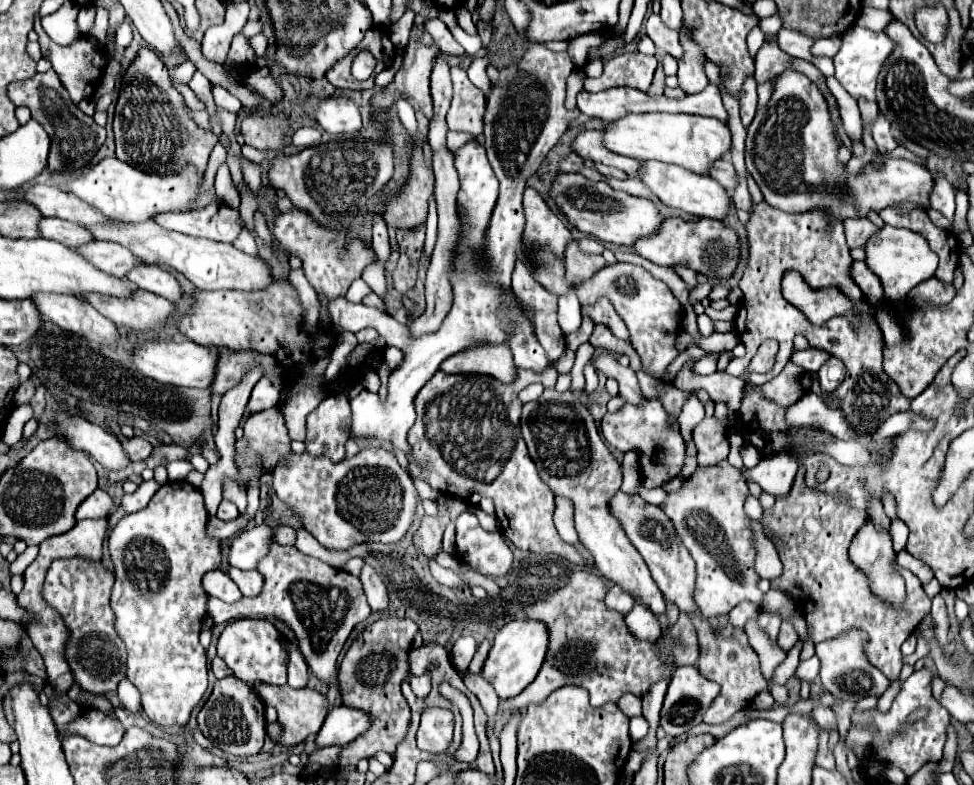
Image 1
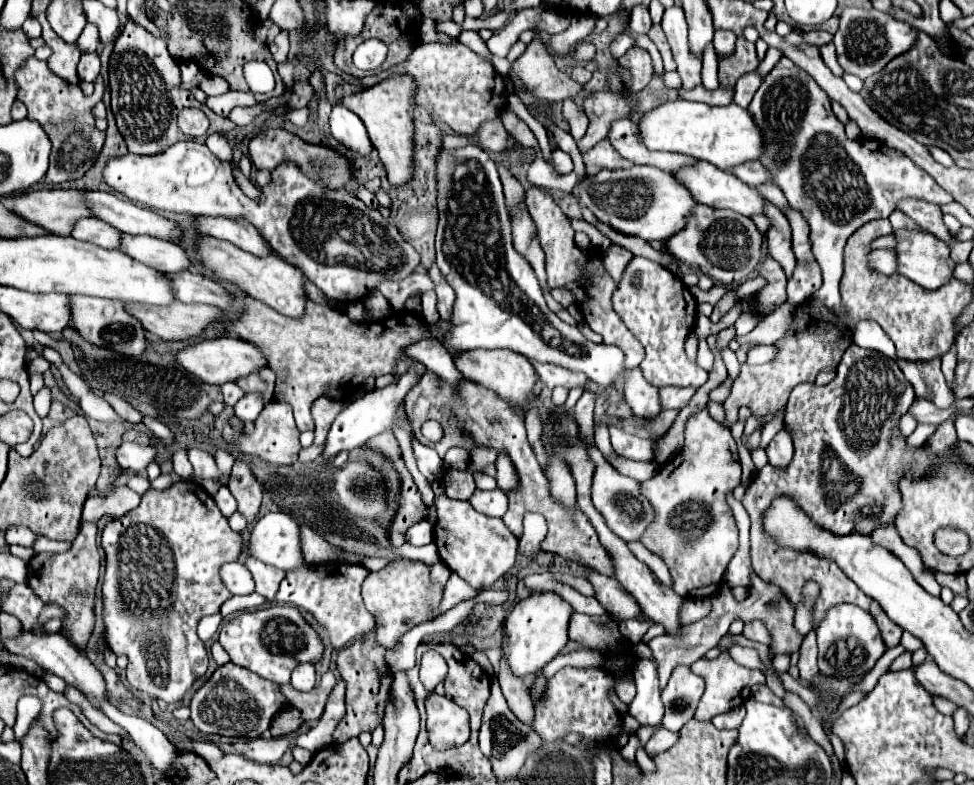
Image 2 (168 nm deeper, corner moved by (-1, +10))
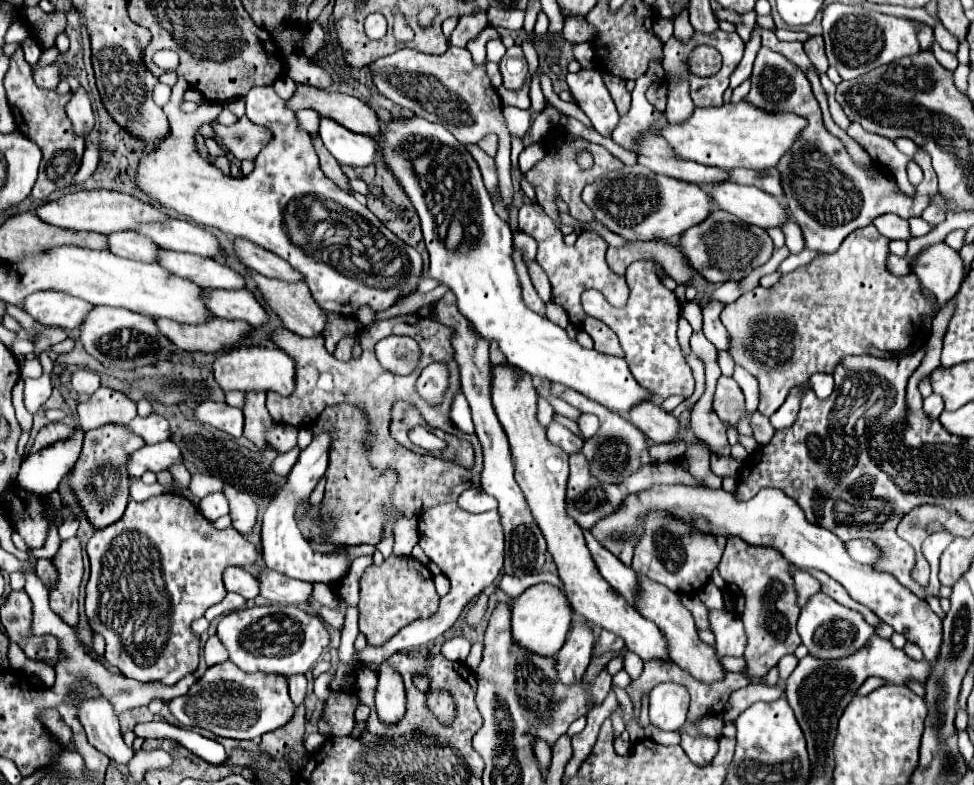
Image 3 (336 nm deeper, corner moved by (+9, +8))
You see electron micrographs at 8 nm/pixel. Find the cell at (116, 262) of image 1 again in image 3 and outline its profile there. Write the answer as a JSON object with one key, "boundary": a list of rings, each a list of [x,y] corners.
{"boundary":[[[160,249],[156,263],[172,271],[172,275],[190,279],[192,283],[198,283],[200,287],[212,287],[212,289],[242,289],[244,287],[244,277],[240,277],[236,271],[208,257]]]}

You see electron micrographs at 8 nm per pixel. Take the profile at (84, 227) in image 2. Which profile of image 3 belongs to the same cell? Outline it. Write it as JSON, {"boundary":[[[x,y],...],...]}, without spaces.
{"boundary":[[[118,231],[106,237],[108,237],[108,251],[112,251],[114,255],[144,263],[156,261],[158,245],[142,235],[136,235],[136,231]]]}

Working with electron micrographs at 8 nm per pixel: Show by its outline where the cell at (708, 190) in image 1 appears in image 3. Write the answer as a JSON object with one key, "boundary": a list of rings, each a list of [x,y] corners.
{"boundary":[[[734,181],[714,183],[706,187],[718,209],[724,209],[744,223],[768,229],[780,227],[788,219],[788,211],[776,197],[760,191],[758,187],[738,185]]]}

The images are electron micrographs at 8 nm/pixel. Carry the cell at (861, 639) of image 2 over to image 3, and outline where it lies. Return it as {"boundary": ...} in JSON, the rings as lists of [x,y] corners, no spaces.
{"boundary":[[[820,591],[812,595],[810,601],[804,605],[804,609],[800,611],[798,633],[802,637],[802,645],[808,647],[812,657],[830,661],[830,659],[844,659],[848,655],[854,655],[858,649],[862,649],[868,643],[872,635],[876,635],[876,629],[868,625],[858,611],[836,603],[832,597]]]}

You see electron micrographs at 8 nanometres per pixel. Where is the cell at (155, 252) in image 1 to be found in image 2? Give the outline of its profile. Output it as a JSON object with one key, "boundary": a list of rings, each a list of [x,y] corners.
{"boundary":[[[202,237],[198,243],[198,253],[202,257],[202,263],[212,269],[220,279],[228,279],[234,285],[238,285],[242,291],[246,291],[250,297],[266,303],[268,307],[276,309],[278,313],[286,317],[302,317],[306,307],[306,291],[304,291],[304,275],[298,267],[282,261],[278,255],[274,257],[254,257],[252,253],[246,253],[238,249],[236,245],[230,245],[228,241],[218,241],[214,237]]]}

